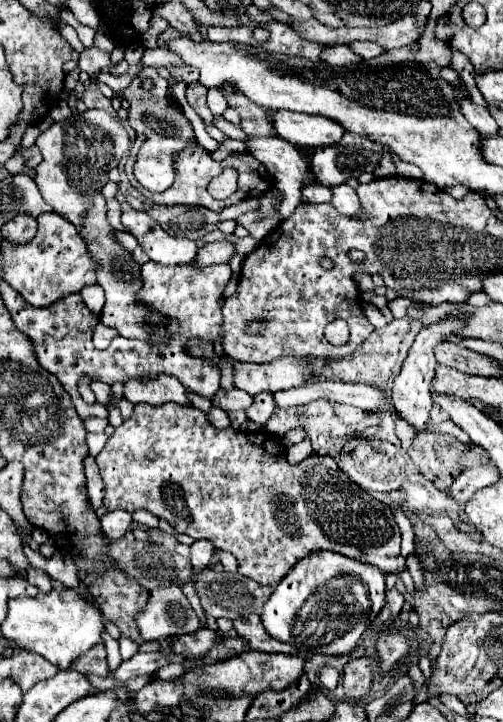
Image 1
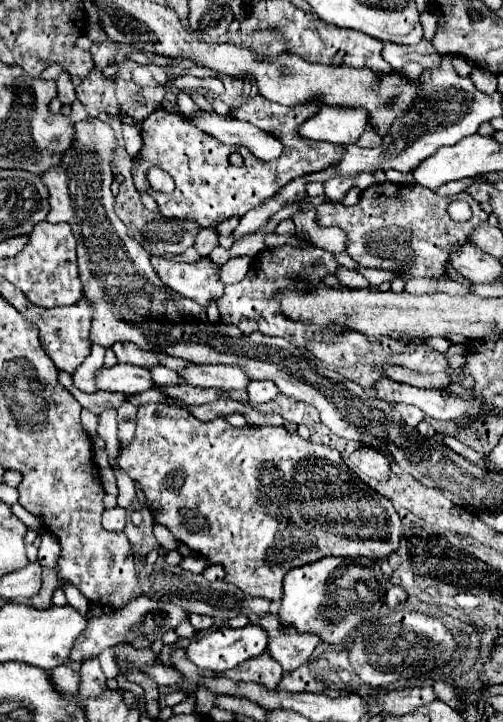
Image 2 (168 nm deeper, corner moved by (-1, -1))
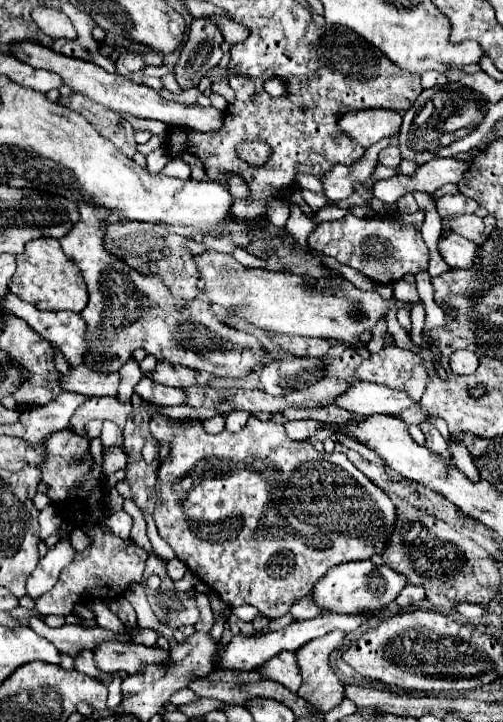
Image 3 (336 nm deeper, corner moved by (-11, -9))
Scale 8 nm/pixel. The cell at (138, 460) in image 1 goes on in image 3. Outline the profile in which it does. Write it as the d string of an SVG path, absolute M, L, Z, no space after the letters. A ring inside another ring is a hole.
M153 415L149 423L151 437L157 441L157 445L169 445L169 455L163 461L159 475L157 475L157 497L159 505L165 511L153 513L155 525L159 535L171 545L171 549L177 553L179 561L183 561L191 571L197 571L201 581L211 587L211 591L219 593L221 599L229 607L239 607L239 605L253 605L261 611L261 615L269 619L277 619L289 611L289 607L309 595L313 583L323 577L331 567L347 561L363 561L373 555L381 555L383 547L387 547L387 539L391 539L391 531L395 531L395 519L397 511L395 505L391 503L389 495L383 493L377 485L373 485L351 461L345 453L325 453L317 451L309 441L293 441L287 439L285 427L275 425L271 421L259 421L251 417L245 425L243 431L239 433L229 433L221 431L217 435L209 435L199 419L171 419L167 415Z

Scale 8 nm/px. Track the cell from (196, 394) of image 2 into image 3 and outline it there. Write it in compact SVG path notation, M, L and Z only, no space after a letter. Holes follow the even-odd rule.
M143 377L137 387L135 393L141 395L145 401L151 401L155 405L187 405L187 393L175 387L167 387L167 385L159 385L149 377Z

